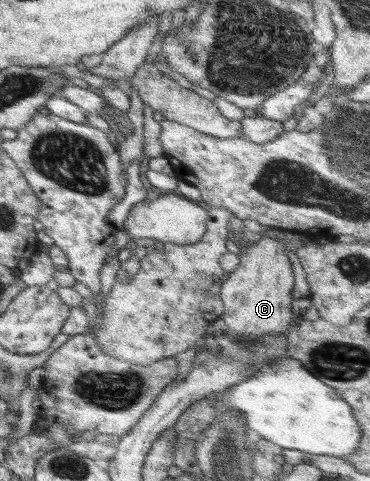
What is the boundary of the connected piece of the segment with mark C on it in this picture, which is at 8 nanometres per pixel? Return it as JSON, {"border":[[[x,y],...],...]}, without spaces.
{"border":[[[274,229],[261,233],[262,238],[252,244],[245,243],[238,251],[239,267],[232,271],[221,285],[220,296],[224,305],[221,320],[236,336],[262,338],[266,334],[284,335],[293,327],[291,296],[294,274],[288,259],[283,233]]]}

